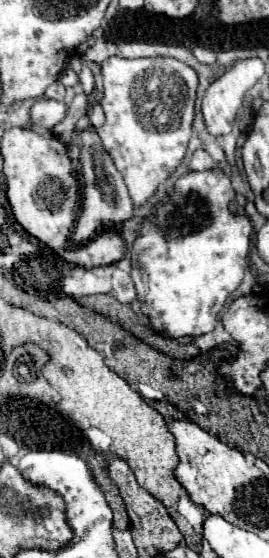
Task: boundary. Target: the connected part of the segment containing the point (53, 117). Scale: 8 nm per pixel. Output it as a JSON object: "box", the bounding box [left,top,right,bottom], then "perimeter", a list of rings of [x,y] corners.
{"box":[30,99,66,129],"perimeter":[[[38,99],[30,107],[30,123],[42,125],[52,129],[56,123],[60,123],[66,115],[66,107],[62,101],[52,101],[52,99]]]}

